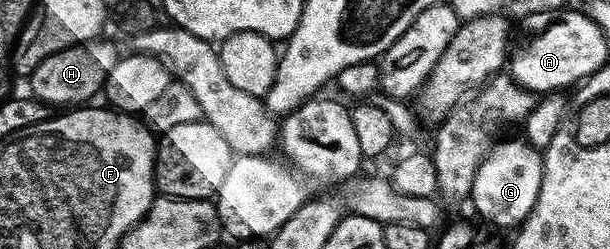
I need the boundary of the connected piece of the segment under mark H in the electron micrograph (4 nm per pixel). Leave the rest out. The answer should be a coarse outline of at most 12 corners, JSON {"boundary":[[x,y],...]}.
{"boundary":[[82,42],[47,56],[28,93],[81,108],[104,91],[115,43]]}

